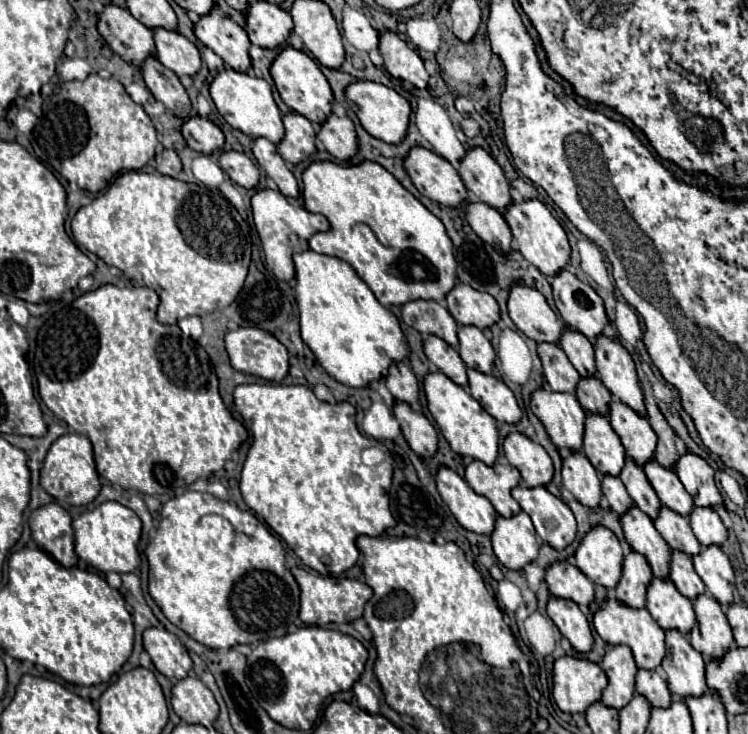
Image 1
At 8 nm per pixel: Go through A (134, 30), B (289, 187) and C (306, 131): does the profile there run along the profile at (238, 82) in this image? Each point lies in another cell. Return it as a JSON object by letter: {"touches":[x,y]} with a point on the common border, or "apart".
{"A":"apart","B":{"touches":[266,138]},"C":{"touches":[284,129]}}

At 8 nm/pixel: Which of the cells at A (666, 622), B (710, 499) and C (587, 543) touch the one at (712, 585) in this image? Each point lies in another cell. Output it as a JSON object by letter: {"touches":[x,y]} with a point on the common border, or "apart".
{"A":"apart","B":"apart","C":"apart"}

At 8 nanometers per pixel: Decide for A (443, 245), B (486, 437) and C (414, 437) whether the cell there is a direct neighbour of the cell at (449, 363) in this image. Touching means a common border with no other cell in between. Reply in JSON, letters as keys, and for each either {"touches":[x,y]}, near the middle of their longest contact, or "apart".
{"A":"apart","B":{"touches":[450,379]},"C":"apart"}

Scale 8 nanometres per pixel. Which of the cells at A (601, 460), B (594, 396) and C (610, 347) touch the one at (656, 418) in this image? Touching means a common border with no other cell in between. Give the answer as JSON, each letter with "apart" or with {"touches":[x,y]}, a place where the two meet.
{"A":"apart","B":"apart","C":{"touches":[643,404]}}

